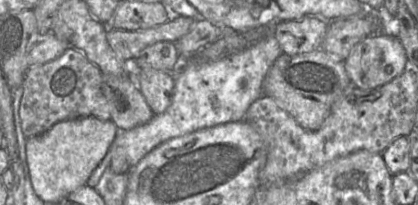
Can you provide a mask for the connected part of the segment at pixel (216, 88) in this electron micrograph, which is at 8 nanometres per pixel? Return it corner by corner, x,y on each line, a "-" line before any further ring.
273,35
261,39
246,49
218,61
193,62
191,58
182,58
182,60
187,61
179,72
174,72
175,86
172,103
169,108
162,114
154,115
149,122
143,125
139,125
130,130
119,131
109,152
93,171
86,185
95,188
104,171
110,167
113,153
118,148
121,148
124,152
131,169
154,148
170,139
220,124
243,121
251,104
263,95
263,82
265,76
273,63
282,54
284,54
284,52
279,41
275,38
275,35

